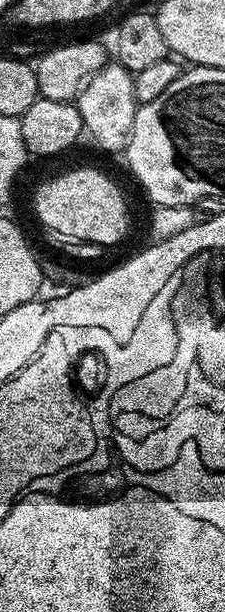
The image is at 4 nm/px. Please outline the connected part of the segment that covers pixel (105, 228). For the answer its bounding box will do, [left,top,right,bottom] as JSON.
[32,168,128,246]

